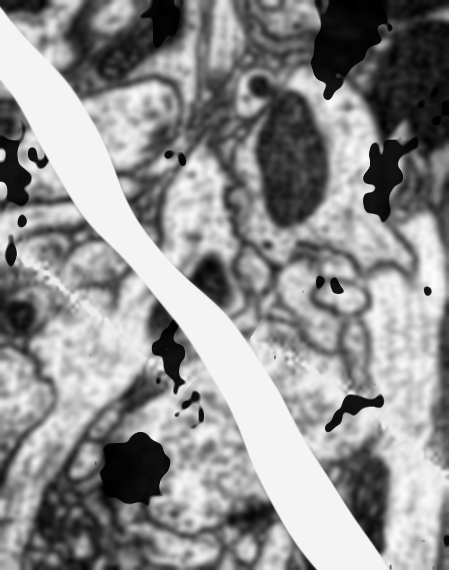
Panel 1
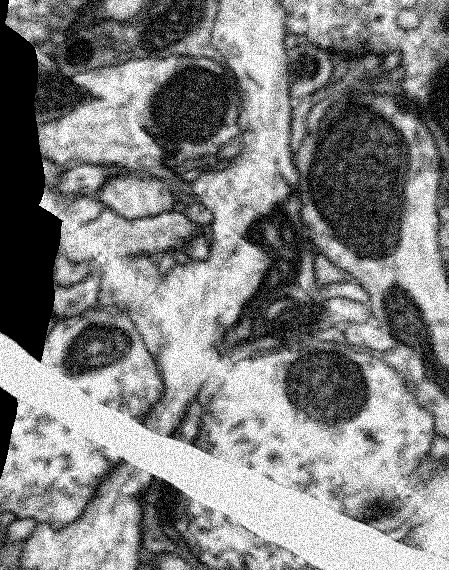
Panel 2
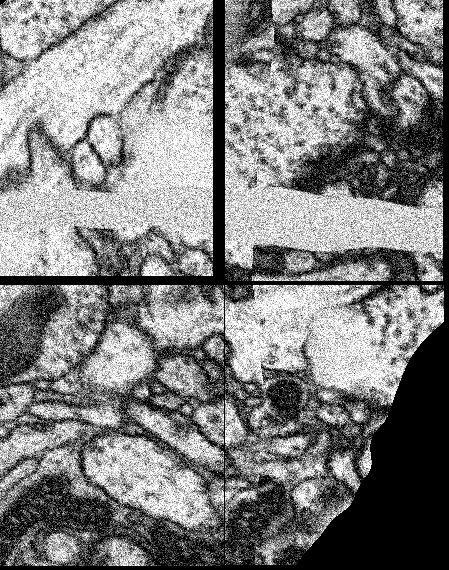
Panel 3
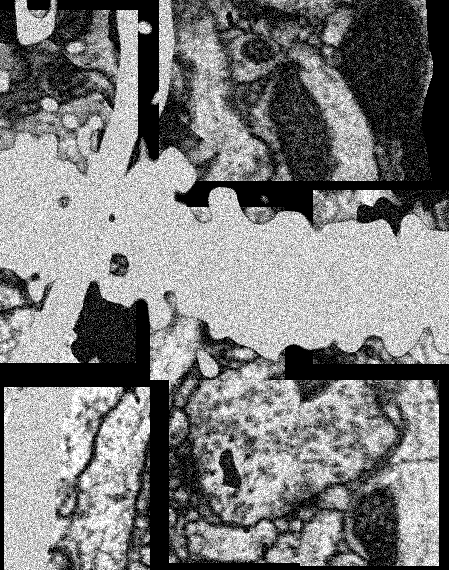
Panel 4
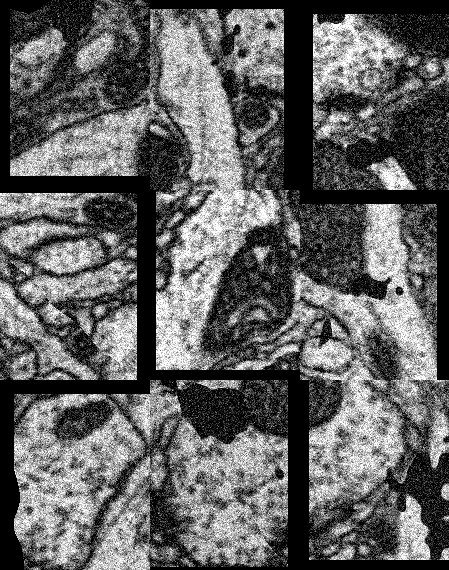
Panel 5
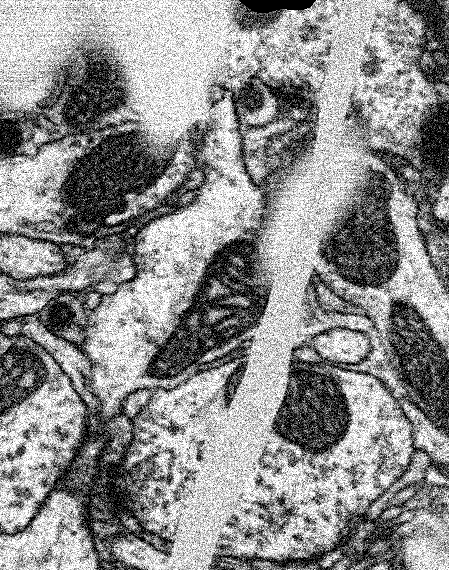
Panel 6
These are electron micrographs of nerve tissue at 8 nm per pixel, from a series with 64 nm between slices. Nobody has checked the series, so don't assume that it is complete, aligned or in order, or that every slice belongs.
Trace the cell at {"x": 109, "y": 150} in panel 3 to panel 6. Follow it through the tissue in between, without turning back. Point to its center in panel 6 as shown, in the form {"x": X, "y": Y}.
{"x": 343, "y": 346}

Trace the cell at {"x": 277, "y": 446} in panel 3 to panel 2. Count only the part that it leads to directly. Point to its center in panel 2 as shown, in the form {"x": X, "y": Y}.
{"x": 83, "y": 210}

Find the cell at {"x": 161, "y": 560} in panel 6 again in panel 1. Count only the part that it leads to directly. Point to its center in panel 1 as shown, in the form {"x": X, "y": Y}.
{"x": 164, "y": 550}

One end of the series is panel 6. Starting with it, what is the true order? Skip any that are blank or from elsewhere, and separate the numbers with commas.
6, 2, 5, 4, 1, 3

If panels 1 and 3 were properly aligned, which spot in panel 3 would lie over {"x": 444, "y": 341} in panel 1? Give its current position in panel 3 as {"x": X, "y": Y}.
{"x": 77, "y": 35}

